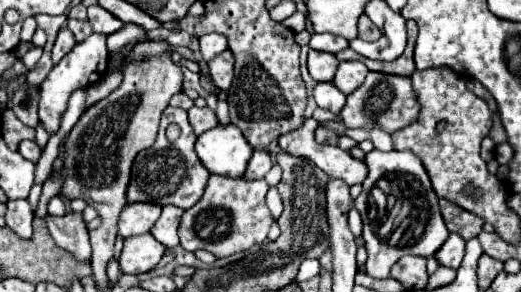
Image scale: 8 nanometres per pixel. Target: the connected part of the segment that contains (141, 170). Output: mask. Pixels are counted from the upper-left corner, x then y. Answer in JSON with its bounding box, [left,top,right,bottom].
[127,106,209,210]

